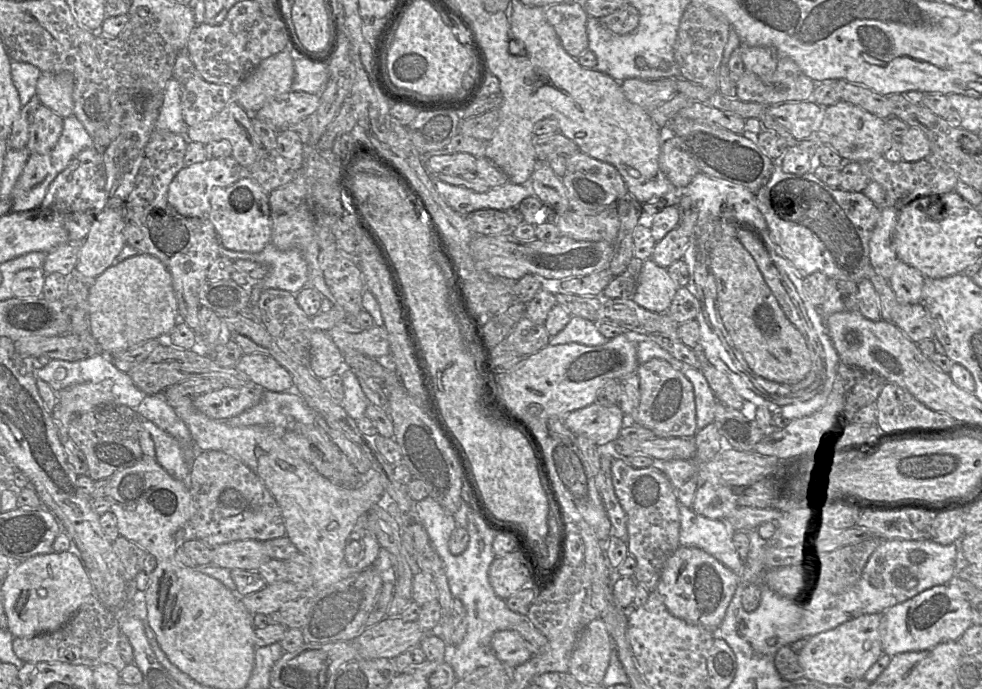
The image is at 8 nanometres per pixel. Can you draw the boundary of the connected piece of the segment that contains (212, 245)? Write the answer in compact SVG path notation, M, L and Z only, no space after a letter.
M154 129L145 147L134 189L124 203L124 224L127 244L140 253L155 256L169 270L179 319L194 331L199 345L199 340L203 339L203 326L198 316L198 291L207 280L209 266L220 256L221 243L209 218L184 216L168 202L169 185L185 167L188 142L183 135Z

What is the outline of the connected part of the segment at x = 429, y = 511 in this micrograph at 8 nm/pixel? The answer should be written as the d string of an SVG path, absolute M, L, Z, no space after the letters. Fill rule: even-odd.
M430 495L423 500L416 501L414 511L424 526L434 550L442 562L445 562L445 552L450 552L449 539L458 525L453 515L446 512Z

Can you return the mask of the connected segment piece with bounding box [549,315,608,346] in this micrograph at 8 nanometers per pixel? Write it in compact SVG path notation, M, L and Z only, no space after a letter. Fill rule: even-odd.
M572 315L564 329L550 338L549 345L579 343L586 346L598 346L607 340L599 332L595 321Z

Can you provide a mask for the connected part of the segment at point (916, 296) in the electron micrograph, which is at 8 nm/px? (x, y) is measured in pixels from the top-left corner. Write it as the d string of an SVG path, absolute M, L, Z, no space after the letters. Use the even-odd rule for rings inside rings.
M898 260L888 283L899 303L916 304L921 302L925 279L917 269Z

